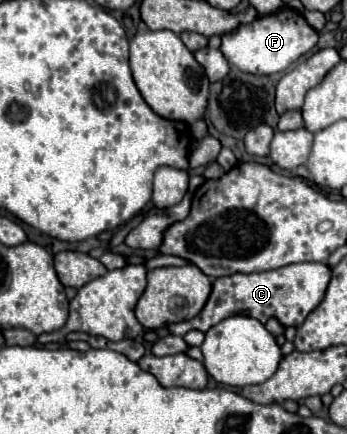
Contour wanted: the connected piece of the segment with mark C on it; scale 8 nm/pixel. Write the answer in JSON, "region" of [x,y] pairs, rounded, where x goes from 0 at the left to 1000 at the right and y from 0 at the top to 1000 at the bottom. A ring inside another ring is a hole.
{"region":[[[844,606],[764,629],[671,629],[654,638],[631,638],[614,647],[608,680],[579,721],[545,740],[487,749],[487,763],[522,776],[550,758],[573,758],[591,767],[602,753],[683,721],[735,730],[752,744],[769,744],[781,730],[793,730],[821,753],[839,749],[867,753],[885,726],[931,694],[948,647],[954,647],[954,615],[942,606]]]}

